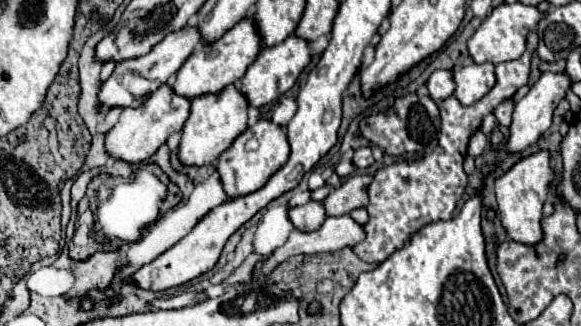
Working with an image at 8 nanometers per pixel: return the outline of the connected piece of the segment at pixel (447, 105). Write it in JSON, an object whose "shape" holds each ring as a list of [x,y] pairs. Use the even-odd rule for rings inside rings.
{"shape":[[[532,32],[528,36],[528,46],[526,52],[512,62],[502,62],[496,66],[496,86],[476,104],[472,106],[462,106],[456,96],[446,98],[440,102],[440,140],[438,146],[432,154],[428,154],[424,160],[414,160],[414,162],[396,162],[390,166],[384,166],[374,174],[374,180],[368,188],[370,194],[370,204],[366,206],[370,220],[364,226],[366,238],[352,246],[352,252],[370,264],[380,264],[384,262],[394,250],[402,248],[408,236],[416,230],[420,230],[424,224],[434,222],[434,220],[450,220],[452,212],[462,198],[466,184],[468,184],[468,174],[464,172],[462,164],[466,158],[466,148],[470,136],[480,128],[482,118],[490,114],[500,102],[508,100],[514,96],[514,92],[528,82],[530,74],[530,58],[538,46],[538,36]]]}

